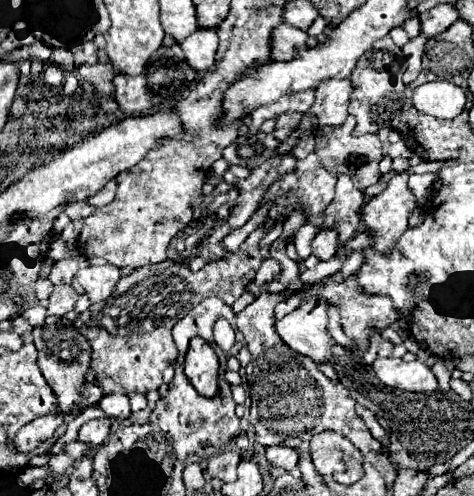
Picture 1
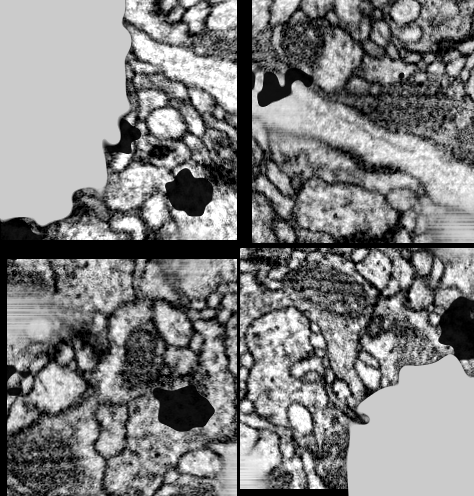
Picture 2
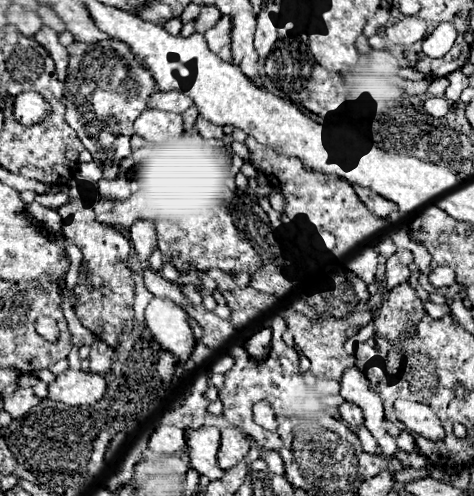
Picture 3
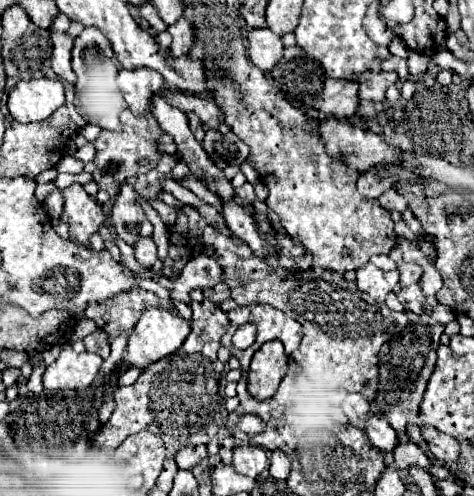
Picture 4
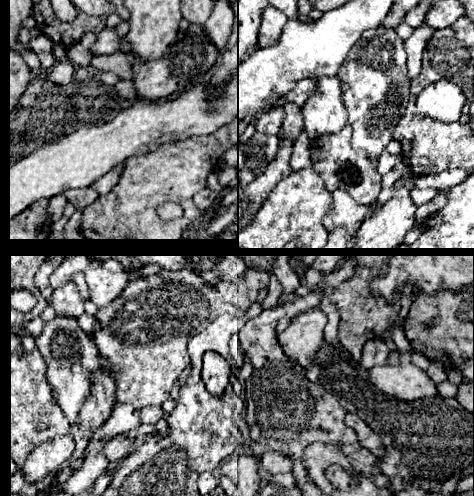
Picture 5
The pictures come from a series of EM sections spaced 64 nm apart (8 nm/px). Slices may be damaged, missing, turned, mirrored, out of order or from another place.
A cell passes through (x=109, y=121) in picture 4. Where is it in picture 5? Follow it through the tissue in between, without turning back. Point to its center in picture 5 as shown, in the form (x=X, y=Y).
(x=375, y=84)

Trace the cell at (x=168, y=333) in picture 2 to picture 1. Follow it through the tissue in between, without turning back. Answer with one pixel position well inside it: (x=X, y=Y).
(x=302, y=331)

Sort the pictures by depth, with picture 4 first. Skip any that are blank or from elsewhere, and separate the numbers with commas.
4, 1, 5, 3, 2

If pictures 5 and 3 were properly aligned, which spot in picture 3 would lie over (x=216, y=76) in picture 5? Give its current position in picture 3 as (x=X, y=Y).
(x=269, y=93)

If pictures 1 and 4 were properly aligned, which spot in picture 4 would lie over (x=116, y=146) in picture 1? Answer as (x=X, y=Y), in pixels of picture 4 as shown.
(x=354, y=146)

